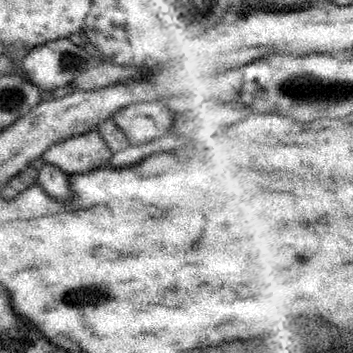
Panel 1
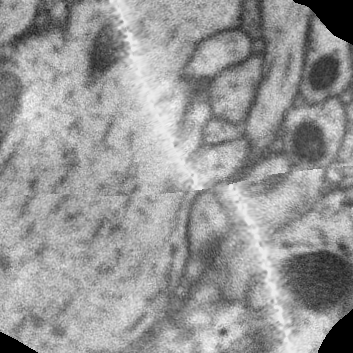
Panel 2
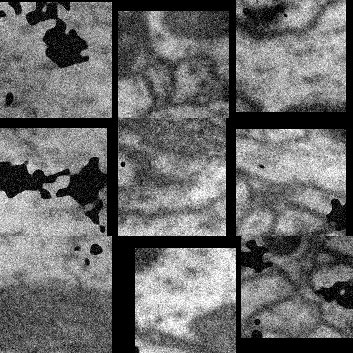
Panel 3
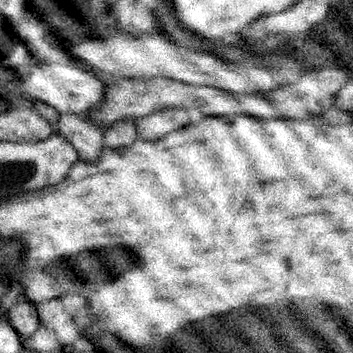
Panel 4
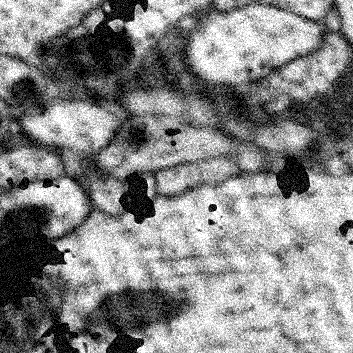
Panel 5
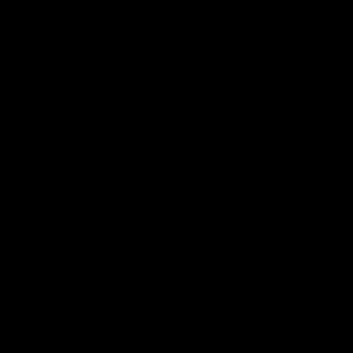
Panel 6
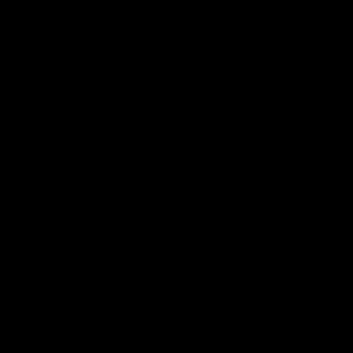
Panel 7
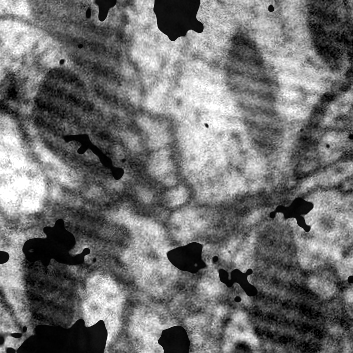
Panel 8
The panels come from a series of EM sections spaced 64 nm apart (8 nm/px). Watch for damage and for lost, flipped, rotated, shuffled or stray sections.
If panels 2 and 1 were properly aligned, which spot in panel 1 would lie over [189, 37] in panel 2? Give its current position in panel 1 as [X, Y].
[61, 219]

